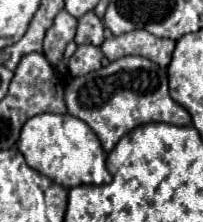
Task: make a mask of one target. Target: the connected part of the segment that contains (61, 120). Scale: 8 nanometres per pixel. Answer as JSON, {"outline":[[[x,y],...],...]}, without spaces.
{"outline":[[[42,113],[28,119],[22,127],[18,149],[32,169],[50,177],[54,183],[60,183],[66,189],[76,185],[102,185],[112,181],[112,175],[106,169],[106,153],[100,145],[100,139],[84,121],[68,113]]]}

